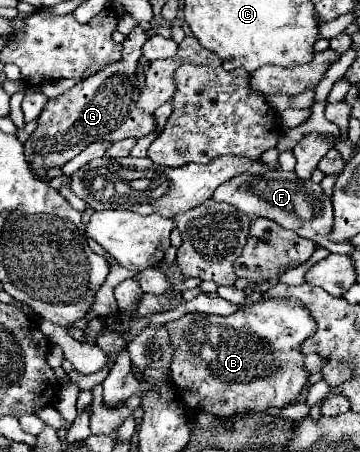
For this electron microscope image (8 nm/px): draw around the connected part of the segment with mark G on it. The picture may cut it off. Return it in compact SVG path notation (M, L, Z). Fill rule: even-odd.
M137 24L123 40L123 58L117 64L109 64L105 70L77 82L69 92L47 102L39 116L39 126L25 142L25 160L37 178L45 178L49 168L61 168L91 142L99 140L125 140L143 138L155 130L155 118L137 110L137 62L147 36Z

